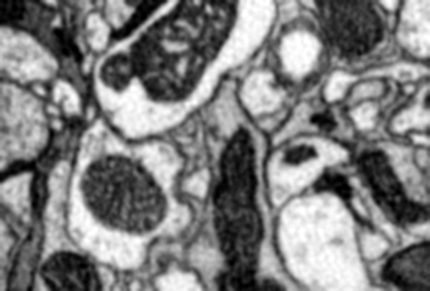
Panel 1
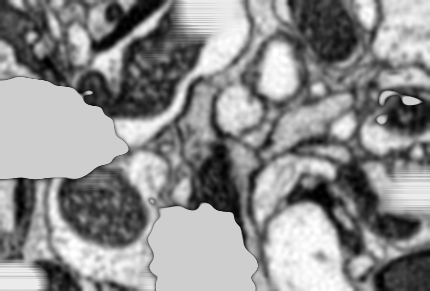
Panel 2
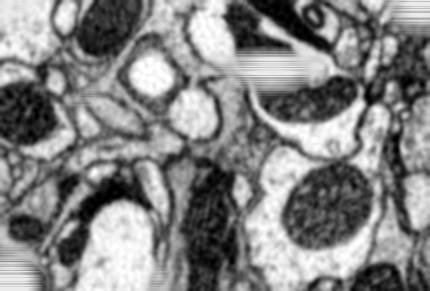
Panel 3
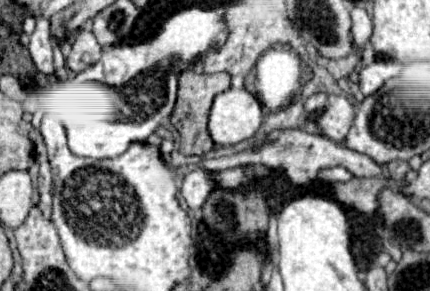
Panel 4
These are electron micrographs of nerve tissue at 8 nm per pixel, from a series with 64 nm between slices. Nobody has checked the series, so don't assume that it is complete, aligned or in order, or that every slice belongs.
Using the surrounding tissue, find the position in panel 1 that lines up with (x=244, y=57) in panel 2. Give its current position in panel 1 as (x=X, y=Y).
(x=265, y=45)

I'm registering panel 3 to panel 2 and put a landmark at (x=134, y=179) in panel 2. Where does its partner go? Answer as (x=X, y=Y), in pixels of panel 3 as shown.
(x=295, y=179)

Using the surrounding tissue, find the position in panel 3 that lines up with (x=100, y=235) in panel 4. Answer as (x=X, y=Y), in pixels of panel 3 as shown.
(x=329, y=235)

